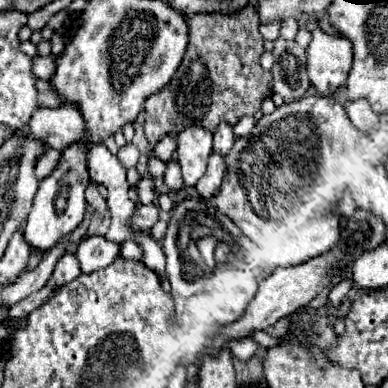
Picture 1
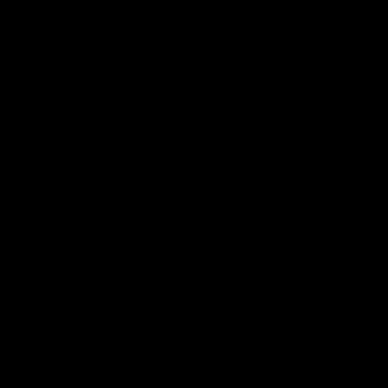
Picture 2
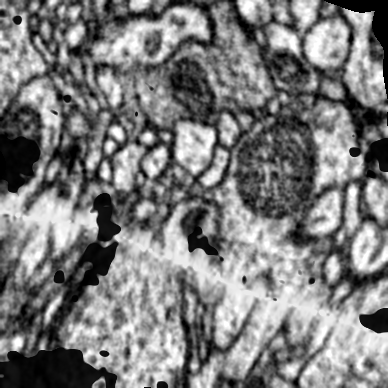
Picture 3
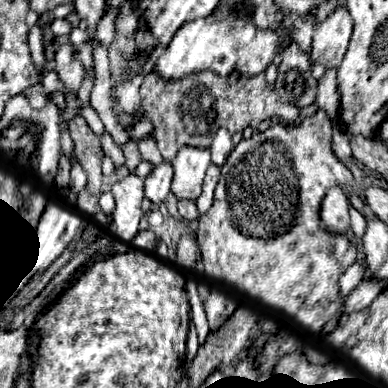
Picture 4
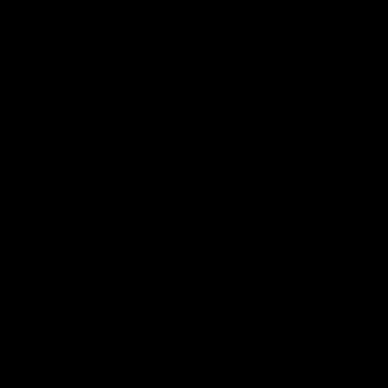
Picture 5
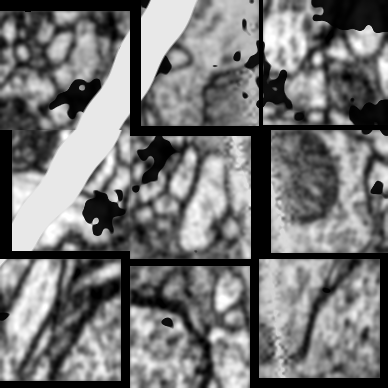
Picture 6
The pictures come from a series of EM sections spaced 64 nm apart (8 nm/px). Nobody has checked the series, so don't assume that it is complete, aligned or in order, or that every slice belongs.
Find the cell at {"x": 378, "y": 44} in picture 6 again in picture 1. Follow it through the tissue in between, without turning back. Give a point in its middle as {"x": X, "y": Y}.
{"x": 329, "y": 54}

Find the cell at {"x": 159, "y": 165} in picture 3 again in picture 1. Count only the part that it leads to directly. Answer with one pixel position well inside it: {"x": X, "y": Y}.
{"x": 146, "y": 190}

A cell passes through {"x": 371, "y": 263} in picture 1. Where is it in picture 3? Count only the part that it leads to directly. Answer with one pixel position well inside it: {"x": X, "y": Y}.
{"x": 373, "y": 251}

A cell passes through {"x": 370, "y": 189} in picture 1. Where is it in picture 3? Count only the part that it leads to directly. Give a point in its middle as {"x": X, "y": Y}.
{"x": 383, "y": 202}

